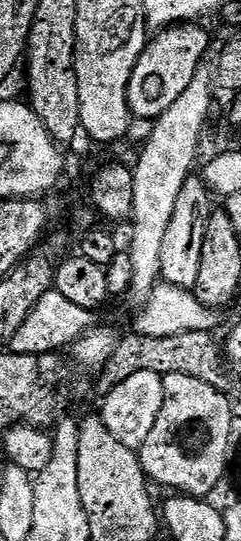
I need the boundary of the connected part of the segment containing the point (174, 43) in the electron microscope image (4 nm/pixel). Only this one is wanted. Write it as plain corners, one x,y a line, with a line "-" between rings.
175,25
162,29
158,35
147,42
136,69
132,69
132,81
128,81
128,105
135,120
153,121
160,118
176,102
176,97
192,85
198,67
207,58
206,50
210,47
210,35
202,25

